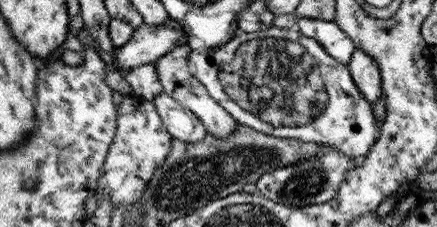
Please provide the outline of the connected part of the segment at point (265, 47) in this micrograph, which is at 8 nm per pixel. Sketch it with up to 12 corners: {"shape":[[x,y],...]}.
{"shape":[[295,27],[191,51],[242,126],[354,159],[380,137],[348,64]]}

